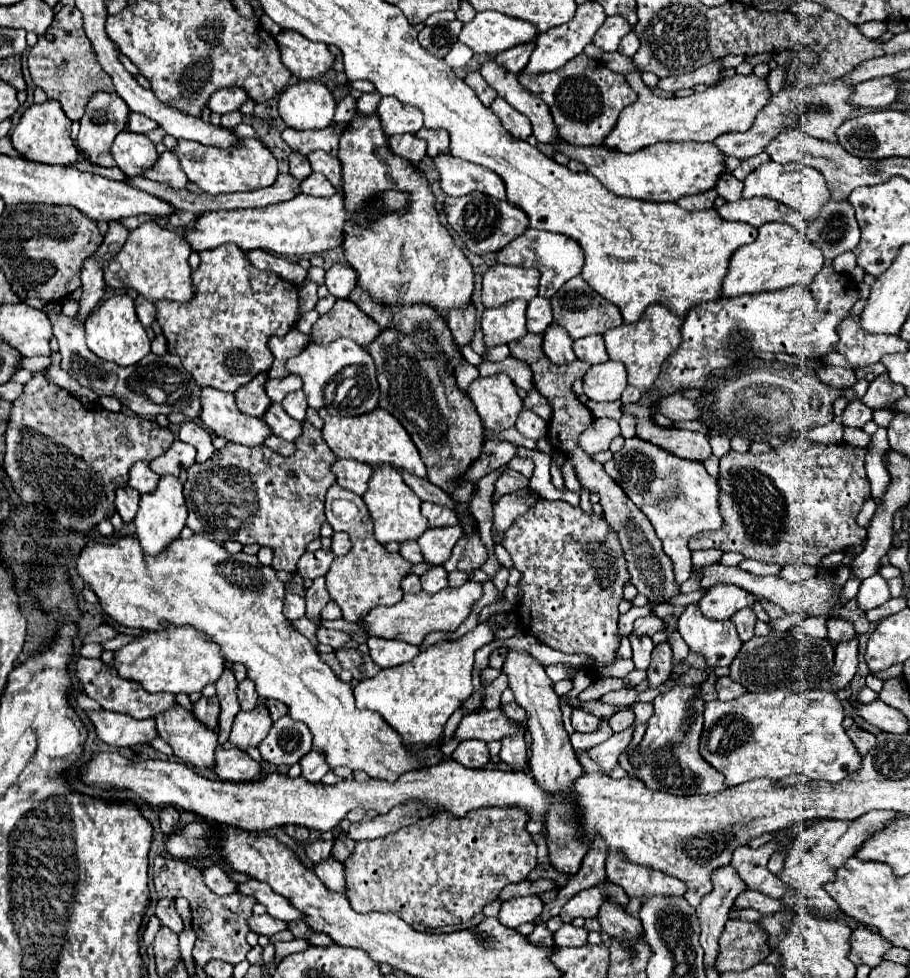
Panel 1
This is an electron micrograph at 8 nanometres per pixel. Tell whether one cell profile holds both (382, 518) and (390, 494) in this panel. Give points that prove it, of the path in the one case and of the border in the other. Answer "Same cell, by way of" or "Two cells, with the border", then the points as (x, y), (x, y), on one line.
Same cell, by way of (386, 506)

